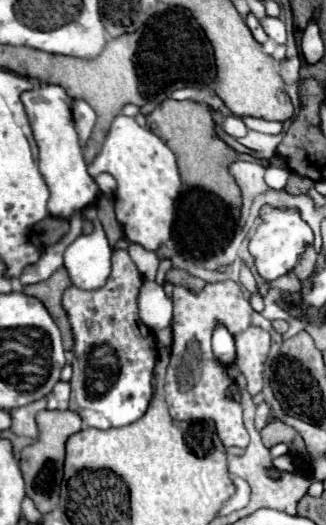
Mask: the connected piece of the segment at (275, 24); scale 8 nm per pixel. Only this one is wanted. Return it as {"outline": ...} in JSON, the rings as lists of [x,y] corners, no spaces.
{"outline":[[[266,16],[266,18],[260,20],[260,24],[262,24],[262,28],[266,30],[266,34],[268,34],[272,40],[276,40],[278,44],[286,44],[286,26],[284,26],[282,20]]]}

